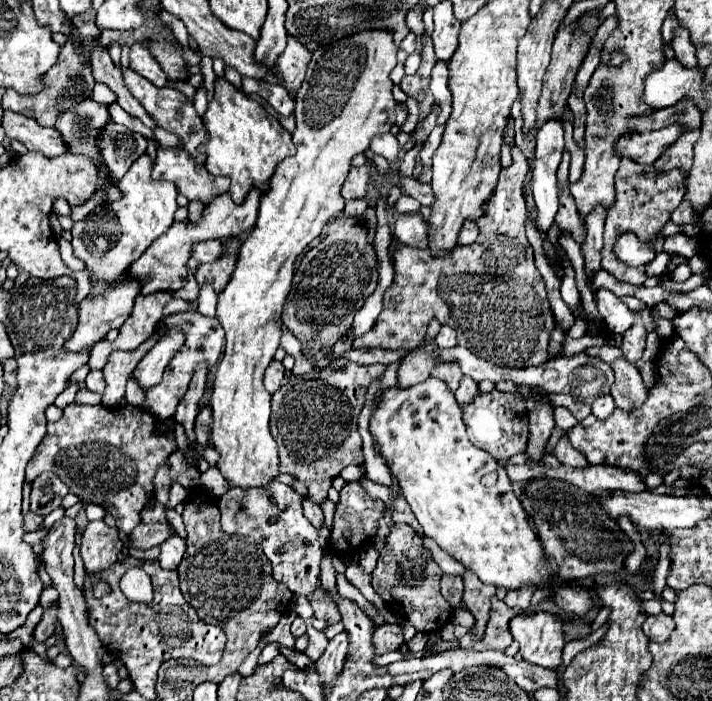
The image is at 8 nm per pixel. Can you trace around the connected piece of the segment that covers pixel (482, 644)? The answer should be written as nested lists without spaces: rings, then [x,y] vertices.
[[[493,597],[491,599],[491,617],[485,629],[485,635],[481,641],[475,641],[471,633],[467,633],[459,639],[460,648],[469,649],[474,651],[487,651],[487,649],[495,649],[495,651],[505,651],[513,637],[509,633],[509,621],[519,615],[513,613],[513,609],[509,609],[501,599]]]

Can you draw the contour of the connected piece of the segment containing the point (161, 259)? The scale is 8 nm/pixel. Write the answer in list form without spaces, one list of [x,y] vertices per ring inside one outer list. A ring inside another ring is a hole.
[[[253,189],[245,203],[243,205],[235,205],[231,195],[225,193],[225,195],[219,195],[217,199],[213,199],[213,203],[209,203],[201,215],[201,219],[197,223],[185,219],[185,221],[175,221],[171,225],[171,229],[161,235],[143,255],[141,259],[137,259],[131,269],[129,269],[129,275],[131,277],[137,277],[141,279],[145,285],[141,289],[141,295],[149,295],[149,293],[157,293],[157,291],[179,291],[185,287],[189,275],[187,275],[187,261],[191,257],[191,247],[193,243],[199,243],[199,241],[211,241],[211,239],[219,239],[219,241],[225,241],[225,239],[231,239],[231,237],[239,237],[247,231],[251,231],[251,227],[255,225],[257,221],[257,213],[259,213],[259,191]]]

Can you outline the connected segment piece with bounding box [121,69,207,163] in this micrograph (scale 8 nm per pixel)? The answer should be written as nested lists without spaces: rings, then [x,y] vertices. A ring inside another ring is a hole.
[[[121,69],[121,73],[123,73],[123,81],[125,81],[127,91],[145,107],[145,111],[155,119],[155,123],[157,123],[159,127],[163,127],[165,131],[171,131],[171,133],[175,133],[179,139],[183,139],[185,151],[189,151],[199,163],[203,163],[203,161],[205,161],[205,155],[201,155],[201,153],[197,151],[197,147],[199,147],[201,143],[205,143],[205,139],[207,139],[207,135],[205,135],[205,125],[201,123],[201,119],[199,119],[195,107],[193,107],[191,103],[187,103],[185,95],[183,95],[179,89],[173,89],[173,87],[161,87],[161,89],[159,89],[159,87],[155,87],[153,83],[149,83],[145,77],[137,75],[133,69]]]

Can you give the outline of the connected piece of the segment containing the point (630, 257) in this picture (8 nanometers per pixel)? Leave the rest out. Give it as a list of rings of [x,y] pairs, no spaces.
[[[625,233],[619,235],[615,245],[613,245],[613,253],[617,255],[617,259],[621,263],[625,263],[627,267],[643,267],[649,265],[655,259],[655,249],[651,243],[643,243],[641,239],[637,239],[637,235],[633,233]]]

